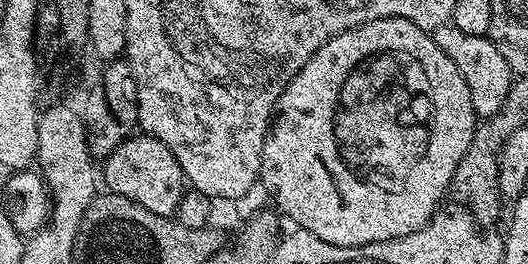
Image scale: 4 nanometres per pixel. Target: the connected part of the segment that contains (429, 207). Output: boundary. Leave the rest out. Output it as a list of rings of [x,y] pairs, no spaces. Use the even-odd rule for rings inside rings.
[[[402,17],[375,19],[327,39],[327,43],[323,43],[323,47],[319,47],[319,51],[315,51],[315,55],[311,55],[311,59],[307,59],[307,63],[303,63],[301,70],[287,83],[274,108],[273,120],[269,122],[269,130],[263,143],[259,179],[267,187],[272,204],[282,214],[285,212],[294,221],[292,224],[296,228],[305,229],[311,235],[319,235],[323,243],[355,247],[399,239],[403,235],[419,231],[433,220],[439,209],[437,204],[444,193],[446,196],[451,179],[455,175],[455,167],[459,167],[459,159],[463,159],[463,151],[467,151],[471,143],[478,120],[473,111],[467,79],[459,75],[459,67],[455,67],[455,63],[451,63],[451,59],[447,59],[447,55],[439,51],[439,47],[426,30],[415,27],[415,23]]]

